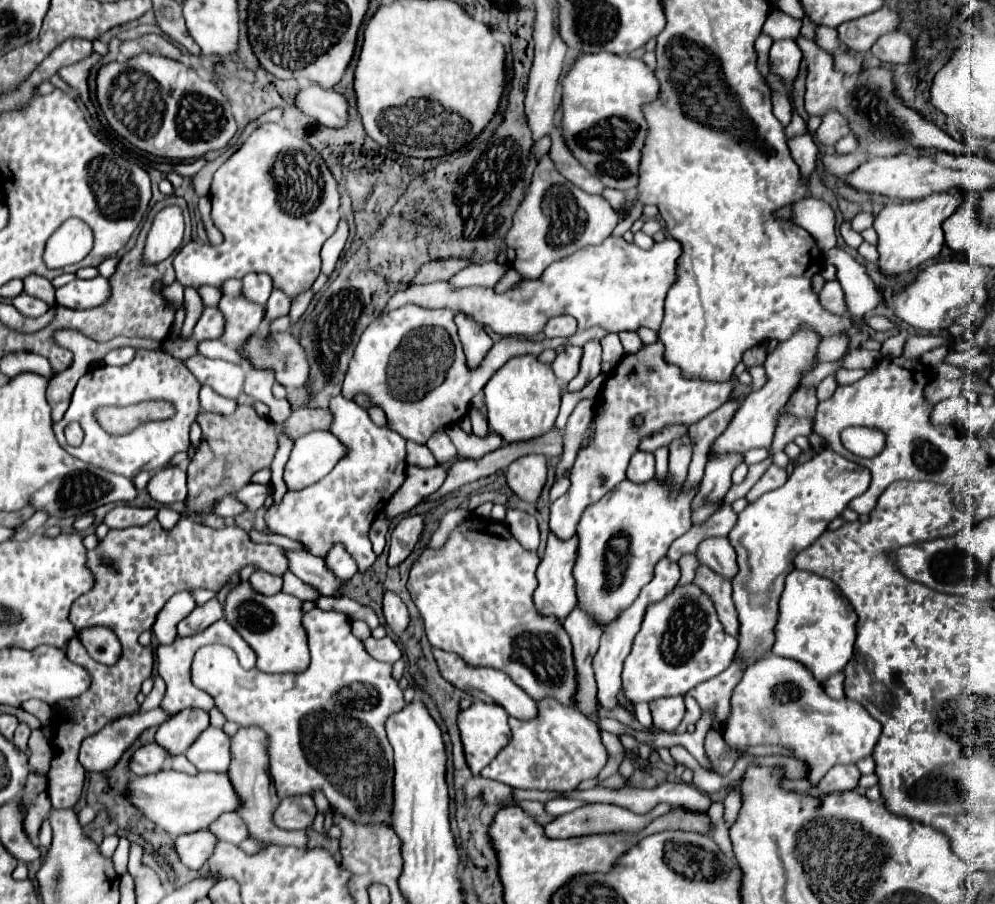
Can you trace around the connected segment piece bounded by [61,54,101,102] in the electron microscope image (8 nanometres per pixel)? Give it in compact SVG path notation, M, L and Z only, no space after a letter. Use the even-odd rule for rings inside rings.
M93 54L73 66L65 66L61 68L61 78L79 92L79 96L85 96L85 102L91 102L91 96L89 96L89 84L87 84L87 78L89 78L89 72L91 68L101 60L101 56Z

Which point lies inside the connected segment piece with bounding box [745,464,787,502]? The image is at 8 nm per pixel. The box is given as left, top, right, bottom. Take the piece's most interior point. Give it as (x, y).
(774, 477)

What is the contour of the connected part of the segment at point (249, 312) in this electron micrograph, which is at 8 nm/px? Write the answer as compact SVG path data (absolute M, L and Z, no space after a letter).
M225 280L219 288L221 302L219 310L225 314L227 328L221 336L223 344L233 344L239 348L245 338L251 336L251 332L259 330L263 318L265 318L265 306L249 302L241 292L241 280Z

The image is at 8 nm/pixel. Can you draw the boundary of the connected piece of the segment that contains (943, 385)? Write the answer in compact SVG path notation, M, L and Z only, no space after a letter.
M965 376L961 379L945 380L945 378L934 377L931 382L925 388L925 399L933 405L947 400L947 398L957 398L957 396L963 396L967 402L972 404L979 403L979 396L971 389L965 389L962 387L962 380L967 380Z

